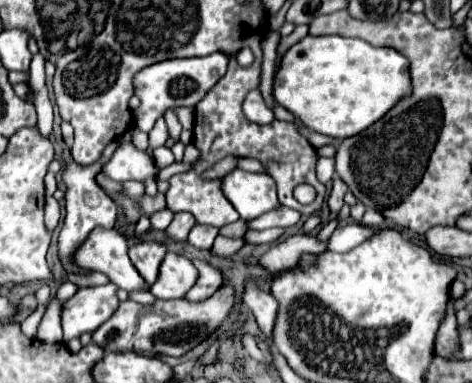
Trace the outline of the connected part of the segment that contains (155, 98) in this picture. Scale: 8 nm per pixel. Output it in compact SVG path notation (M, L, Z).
M213 53L207 57L187 57L187 59L165 59L153 63L133 77L133 91L139 97L139 107L133 111L135 123L141 131L149 133L159 117L165 115L171 107L195 107L201 101L201 95L207 93L215 81L219 81L229 65L229 57L225 53Z

